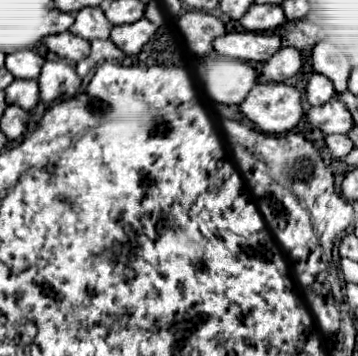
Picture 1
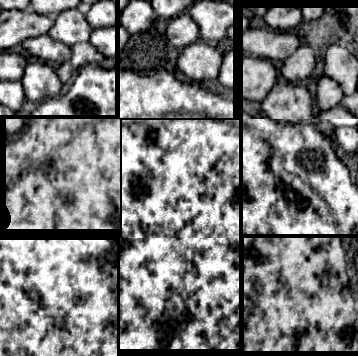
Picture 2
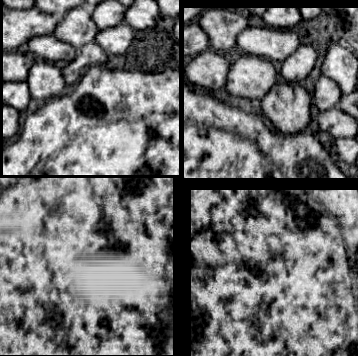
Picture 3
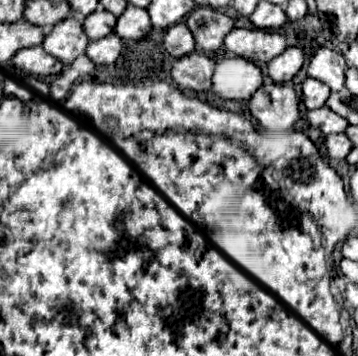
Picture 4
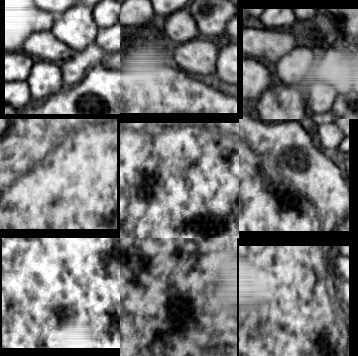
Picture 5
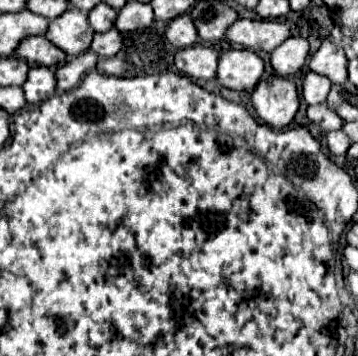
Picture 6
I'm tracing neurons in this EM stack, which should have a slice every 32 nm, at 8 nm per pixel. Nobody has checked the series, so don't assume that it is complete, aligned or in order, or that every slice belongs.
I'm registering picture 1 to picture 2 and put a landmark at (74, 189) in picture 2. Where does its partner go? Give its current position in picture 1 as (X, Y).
(78, 193)

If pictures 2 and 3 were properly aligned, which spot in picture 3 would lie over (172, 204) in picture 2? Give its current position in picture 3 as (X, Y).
(163, 201)

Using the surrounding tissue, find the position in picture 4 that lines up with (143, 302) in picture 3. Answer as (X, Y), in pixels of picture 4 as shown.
(159, 293)

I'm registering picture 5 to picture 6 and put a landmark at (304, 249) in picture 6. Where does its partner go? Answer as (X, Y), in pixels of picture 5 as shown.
(294, 257)

